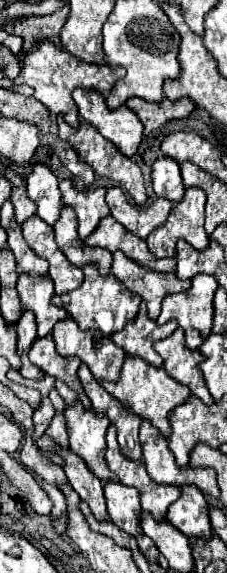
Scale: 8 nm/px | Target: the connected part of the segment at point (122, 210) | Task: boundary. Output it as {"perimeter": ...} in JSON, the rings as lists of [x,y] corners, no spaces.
{"perimeter":[[[120,187],[108,189],[106,203],[110,207],[110,215],[140,239],[146,239],[154,229],[164,225],[172,211],[172,203],[166,199],[154,199],[150,207],[132,205]]]}

